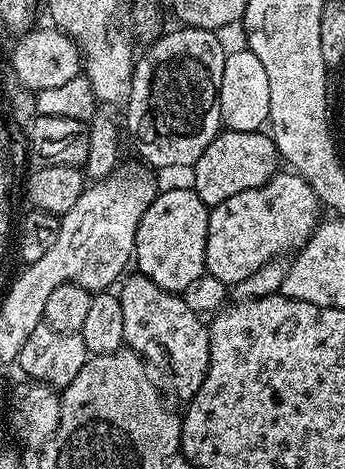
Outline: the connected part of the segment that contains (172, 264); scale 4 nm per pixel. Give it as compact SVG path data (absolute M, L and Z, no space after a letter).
M191 187L157 192L138 223L134 254L138 272L166 291L181 295L186 292L206 272L204 264L209 212L209 206L198 199L196 190Z

